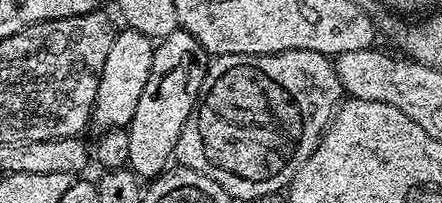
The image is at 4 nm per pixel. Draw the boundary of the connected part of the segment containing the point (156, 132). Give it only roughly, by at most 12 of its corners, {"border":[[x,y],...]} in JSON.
{"border":[[188,31],[155,44],[126,128],[128,167],[163,175],[206,86],[210,59]]}

